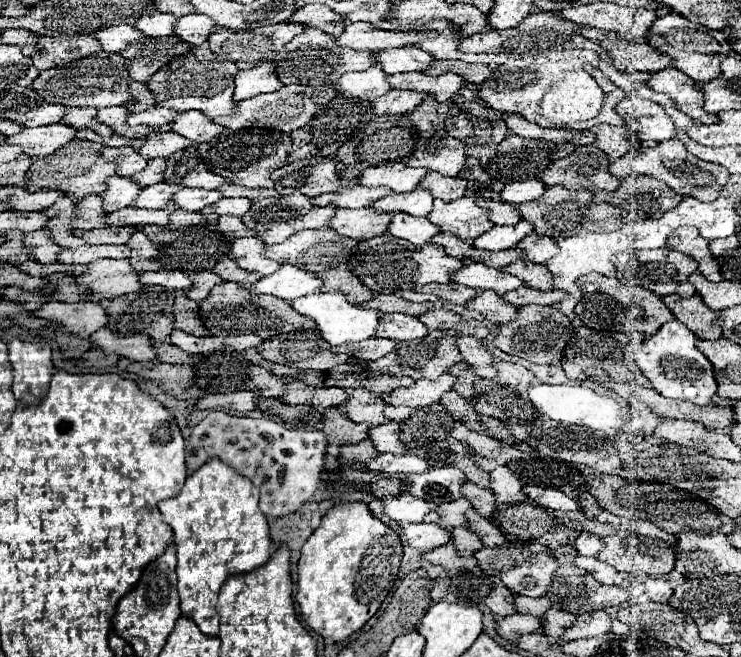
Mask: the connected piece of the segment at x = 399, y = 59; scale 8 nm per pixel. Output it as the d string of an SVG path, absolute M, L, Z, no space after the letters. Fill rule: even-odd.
M405 46L405 48L385 48L377 54L377 62L385 68L387 74L397 72L415 72L415 70L427 70L435 56L419 46Z

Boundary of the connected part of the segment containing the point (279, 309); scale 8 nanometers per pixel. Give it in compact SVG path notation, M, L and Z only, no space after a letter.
M223 282L215 286L209 296L201 302L201 316L205 320L205 328L213 336L229 336L229 334L257 334L263 340L283 334L283 332L297 332L297 330L311 330L313 320L305 318L305 314L297 314L289 302L265 296L265 294L249 294L239 282Z

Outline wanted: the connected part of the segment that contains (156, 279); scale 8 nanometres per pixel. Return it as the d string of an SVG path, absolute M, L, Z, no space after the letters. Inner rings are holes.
M161 270L161 272L145 272L141 276L143 284L159 284L163 288L169 290L189 290L189 286L193 286L193 282L189 280L189 276L181 270Z

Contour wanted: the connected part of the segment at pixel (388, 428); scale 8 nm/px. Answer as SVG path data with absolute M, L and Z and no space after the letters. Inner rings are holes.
M395 420L385 422L381 426L373 426L369 430L369 438L373 440L377 452L385 454L405 454L405 446L401 446L401 424Z

